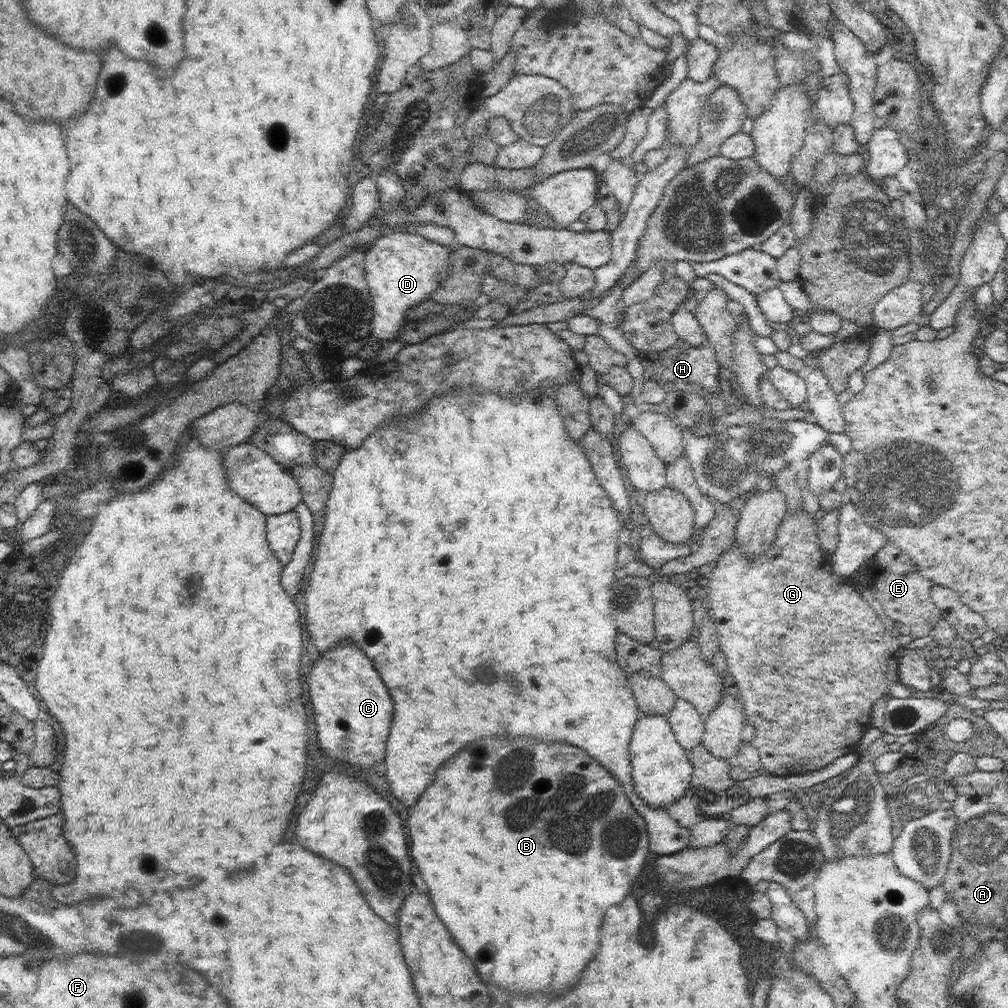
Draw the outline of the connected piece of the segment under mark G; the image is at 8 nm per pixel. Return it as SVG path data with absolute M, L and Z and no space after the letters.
M801 510L799 514L788 511L779 524L773 546L765 554L758 556L758 559L747 558L739 550L739 545L733 544L714 564L714 569L707 576L707 597L701 604L708 606L708 613L711 614L717 630L719 650L724 653L726 675L731 684L742 694L741 702L745 717L755 728L751 743L759 752L761 766L772 775L788 776L814 772L832 764L840 756L857 753L863 732L873 727L873 704L884 696L890 696L891 688L899 682L900 645L896 641L896 634L888 632L881 618L878 618L877 612L850 583L852 579L833 574L831 557L821 547L817 535L817 522L805 510Z

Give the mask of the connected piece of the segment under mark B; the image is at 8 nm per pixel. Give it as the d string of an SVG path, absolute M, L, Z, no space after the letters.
M526 736L514 740L476 740L474 746L464 748L452 760L448 760L436 772L434 780L436 782L430 784L430 790L426 790L420 796L418 804L412 810L408 810L407 830L410 833L410 854L424 882L430 888L430 898L436 906L438 918L448 928L454 942L474 963L482 982L492 982L494 986L506 992L542 992L552 996L564 994L566 990L578 984L586 964L598 952L598 930L602 924L604 910L608 910L614 904L620 904L626 898L646 862L646 856L651 851L646 821L627 799L622 785L614 776L583 748L578 748L575 744L572 746L570 743L546 744L537 738L534 740Z

